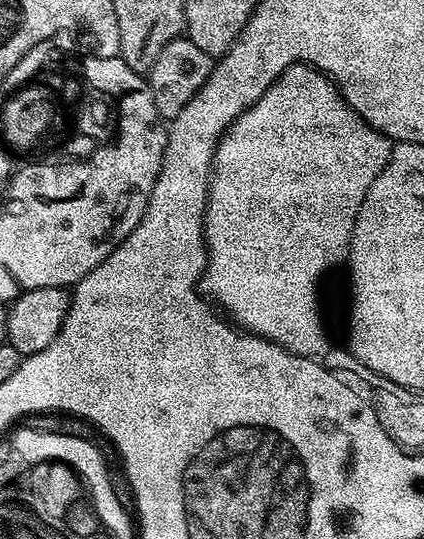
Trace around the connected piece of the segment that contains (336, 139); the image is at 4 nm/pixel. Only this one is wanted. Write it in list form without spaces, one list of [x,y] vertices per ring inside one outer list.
[[[310,63],[291,64],[289,69],[285,69],[285,73],[281,73],[281,77],[277,77],[277,81],[273,81],[273,85],[269,85],[269,89],[265,89],[265,93],[258,101],[249,109],[242,111],[232,121],[231,126],[220,137],[219,143],[215,147],[211,192],[207,194],[207,214],[203,216],[203,235],[207,239],[207,269],[203,273],[201,283],[202,286],[207,286],[206,294],[244,332],[260,335],[262,339],[273,341],[293,355],[308,357],[326,355],[328,351],[332,350],[333,343],[331,343],[330,333],[327,332],[327,315],[323,312],[323,278],[338,263],[340,266],[344,262],[347,246],[351,243],[353,225],[357,221],[357,213],[361,209],[361,201],[365,201],[365,193],[369,193],[369,185],[373,185],[373,181],[377,181],[381,169],[385,169],[391,156],[392,146],[392,140],[369,126],[344,101],[343,96],[339,93],[339,88],[323,72],[312,67]]]

